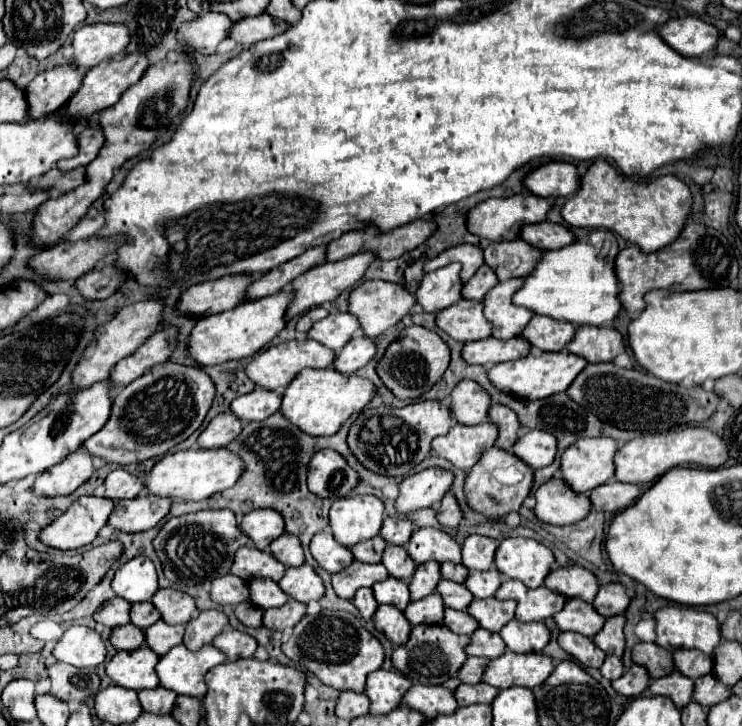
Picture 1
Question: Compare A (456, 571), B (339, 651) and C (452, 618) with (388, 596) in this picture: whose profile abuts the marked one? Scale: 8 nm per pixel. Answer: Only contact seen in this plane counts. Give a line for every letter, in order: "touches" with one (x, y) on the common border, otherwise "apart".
A: apart
B: apart
C: apart

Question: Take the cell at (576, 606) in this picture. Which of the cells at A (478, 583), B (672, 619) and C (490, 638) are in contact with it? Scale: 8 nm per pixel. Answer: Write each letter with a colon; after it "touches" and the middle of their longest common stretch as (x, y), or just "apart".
A: apart
B: apart
C: apart

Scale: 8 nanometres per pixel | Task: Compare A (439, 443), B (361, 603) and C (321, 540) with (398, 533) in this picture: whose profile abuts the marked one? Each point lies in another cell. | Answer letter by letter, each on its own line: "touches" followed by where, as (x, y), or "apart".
A: apart
B: apart
C: apart

